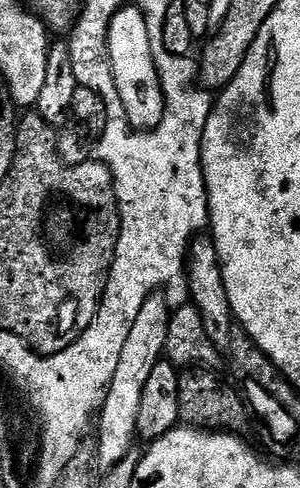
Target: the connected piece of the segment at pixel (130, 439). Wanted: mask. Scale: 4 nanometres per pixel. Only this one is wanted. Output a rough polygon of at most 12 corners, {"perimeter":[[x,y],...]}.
{"perimeter":[[143,303],[97,425],[107,470],[133,448],[139,398],[162,360],[170,306]]}

